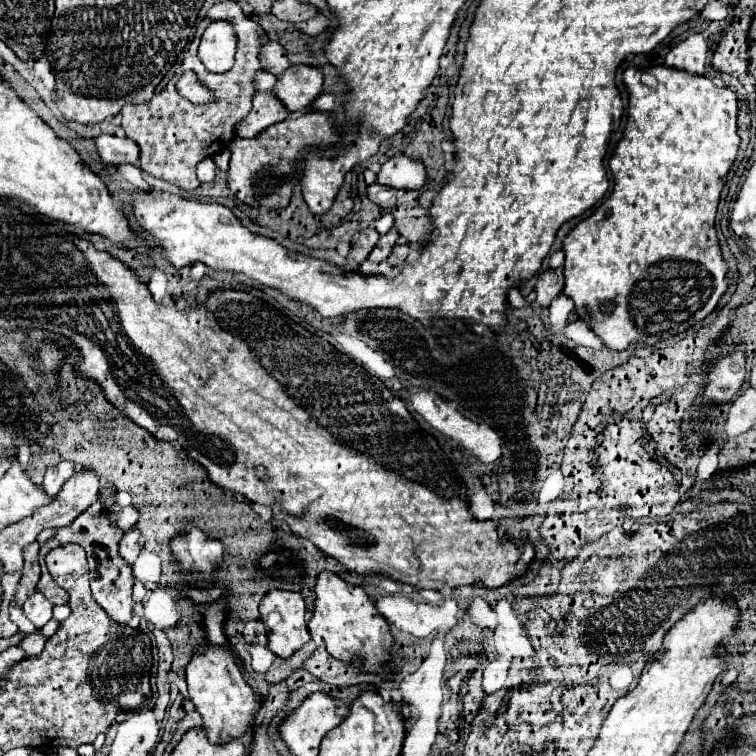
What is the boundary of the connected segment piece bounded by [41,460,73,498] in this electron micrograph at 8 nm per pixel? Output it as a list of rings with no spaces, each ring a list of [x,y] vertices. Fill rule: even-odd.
[[[61,460],[59,464],[55,464],[53,468],[49,468],[49,470],[45,472],[45,480],[43,480],[41,488],[45,490],[47,496],[55,498],[57,492],[61,490],[61,486],[63,486],[71,476],[73,476],[73,462]]]

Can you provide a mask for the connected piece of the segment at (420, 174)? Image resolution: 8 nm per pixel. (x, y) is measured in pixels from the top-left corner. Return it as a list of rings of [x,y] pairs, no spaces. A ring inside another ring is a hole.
[[[397,154],[389,158],[385,164],[381,164],[381,170],[377,174],[377,182],[391,188],[403,188],[403,190],[419,190],[425,184],[425,168],[419,162],[413,162],[411,158]]]

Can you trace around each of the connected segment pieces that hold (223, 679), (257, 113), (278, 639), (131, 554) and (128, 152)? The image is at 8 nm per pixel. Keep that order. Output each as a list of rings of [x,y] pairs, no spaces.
[[[201,646],[189,662],[185,676],[191,700],[203,718],[203,728],[211,744],[227,744],[229,740],[243,736],[253,726],[253,716],[257,714],[261,702],[245,682],[239,664],[229,652],[229,646]]]
[[[255,92],[251,112],[235,126],[237,136],[241,138],[255,138],[265,128],[285,120],[289,116],[287,108],[271,94],[271,92]]]
[[[271,590],[263,598],[259,612],[267,628],[267,648],[275,656],[289,658],[311,640],[305,622],[305,600],[301,594]]]
[[[131,528],[125,536],[123,536],[123,540],[121,540],[121,544],[119,544],[119,556],[123,556],[123,560],[127,562],[127,564],[133,564],[135,560],[137,560],[137,556],[139,556],[139,552],[141,552],[141,548],[139,548],[139,544],[137,544],[137,536],[139,536],[139,530],[135,530],[135,528]]]
[[[99,134],[95,140],[95,148],[101,156],[101,160],[107,166],[117,164],[137,164],[139,160],[139,148],[129,138],[117,138],[111,134]]]

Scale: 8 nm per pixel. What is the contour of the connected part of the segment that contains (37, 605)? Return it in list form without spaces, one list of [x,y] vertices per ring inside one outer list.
[[[33,592],[23,604],[23,612],[35,628],[43,628],[53,618],[53,604],[41,592]]]

